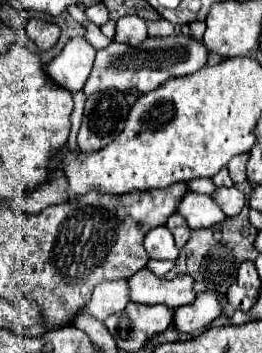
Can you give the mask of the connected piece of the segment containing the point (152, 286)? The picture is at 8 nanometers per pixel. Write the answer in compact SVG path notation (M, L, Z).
M142 269L132 279L128 279L128 283L132 287L132 301L144 305L166 305L168 309L176 309L180 305L192 303L198 295L190 275L180 275L168 281L154 277L148 269Z

